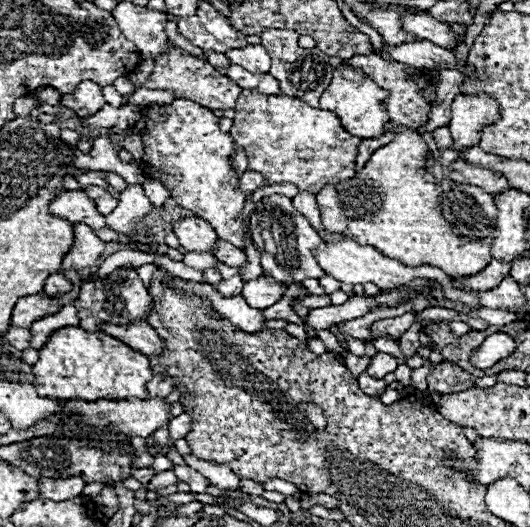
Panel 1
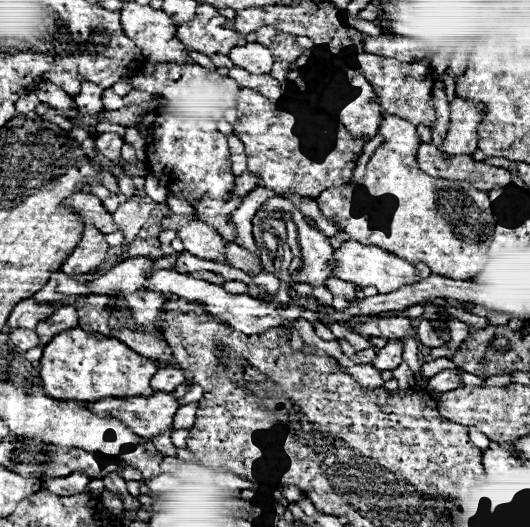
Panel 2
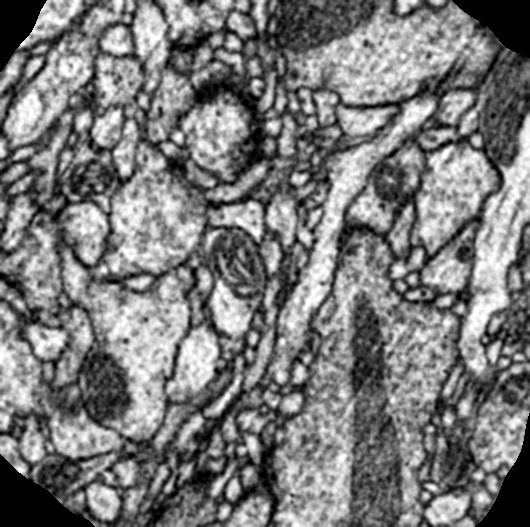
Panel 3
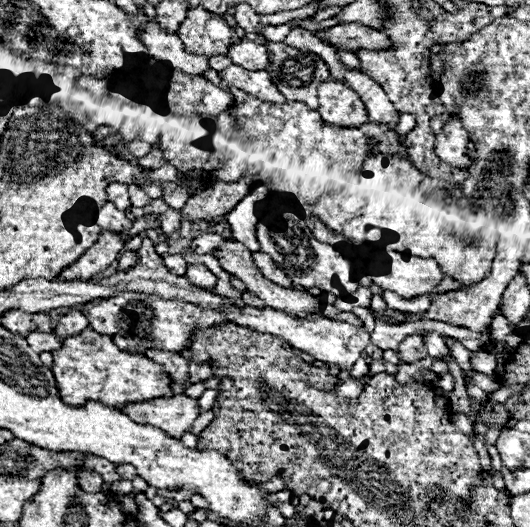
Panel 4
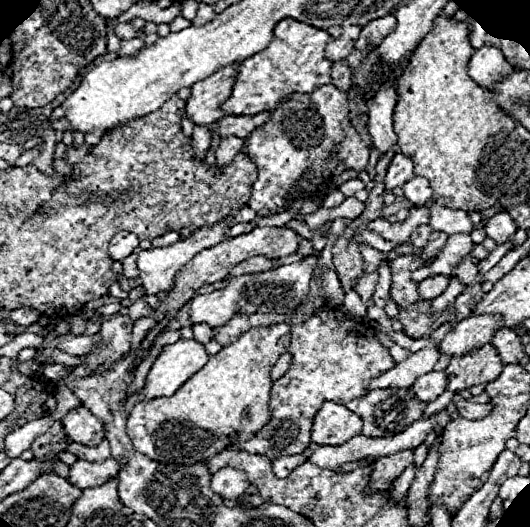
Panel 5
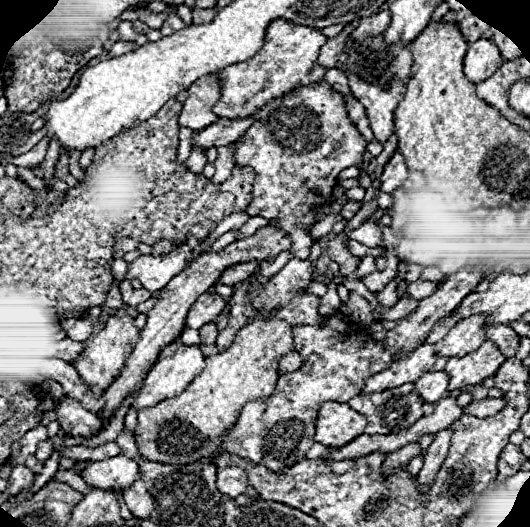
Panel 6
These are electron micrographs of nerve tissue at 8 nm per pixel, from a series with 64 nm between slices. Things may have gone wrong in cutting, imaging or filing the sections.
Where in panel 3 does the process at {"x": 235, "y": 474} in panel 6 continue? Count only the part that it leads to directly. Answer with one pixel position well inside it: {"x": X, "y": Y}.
{"x": 48, "y": 344}

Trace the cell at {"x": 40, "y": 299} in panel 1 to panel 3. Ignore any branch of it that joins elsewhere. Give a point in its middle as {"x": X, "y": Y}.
{"x": 455, "y": 104}

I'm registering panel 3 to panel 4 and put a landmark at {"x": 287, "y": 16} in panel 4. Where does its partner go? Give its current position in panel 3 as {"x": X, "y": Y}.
{"x": 52, "y": 136}

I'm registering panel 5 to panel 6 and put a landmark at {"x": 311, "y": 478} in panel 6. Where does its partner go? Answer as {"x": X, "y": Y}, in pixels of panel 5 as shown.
{"x": 306, "y": 479}

